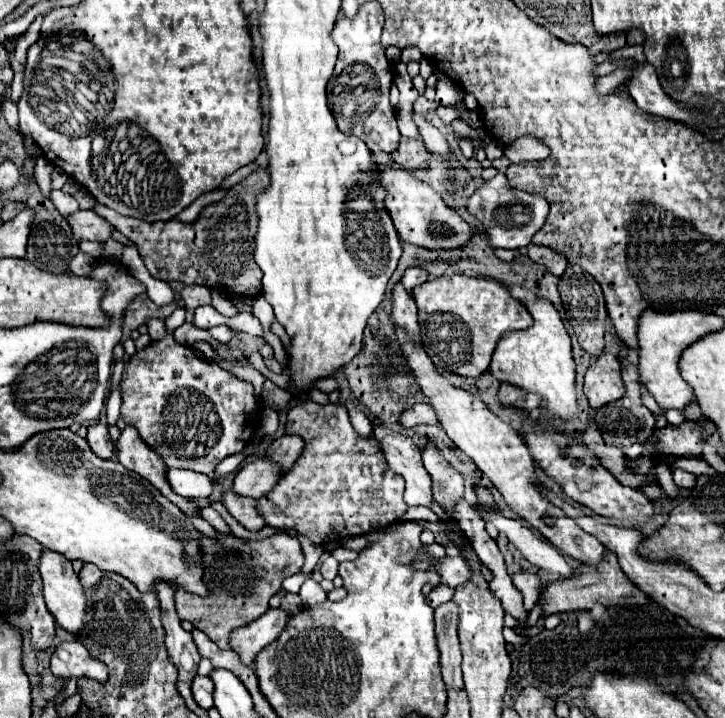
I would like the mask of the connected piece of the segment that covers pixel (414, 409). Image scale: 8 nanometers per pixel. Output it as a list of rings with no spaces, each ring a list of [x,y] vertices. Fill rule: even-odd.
[[[421,402],[421,404],[413,404],[411,408],[407,408],[403,414],[401,414],[401,426],[403,428],[413,428],[417,424],[431,424],[431,426],[439,426],[439,420],[437,420],[437,414],[433,410],[431,404],[427,402]]]

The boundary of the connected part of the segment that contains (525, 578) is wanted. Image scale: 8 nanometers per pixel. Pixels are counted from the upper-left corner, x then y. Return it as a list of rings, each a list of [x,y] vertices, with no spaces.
[[[519,572],[519,574],[513,576],[513,584],[523,594],[523,606],[529,612],[539,600],[539,590],[541,590],[539,576],[537,574],[529,574],[529,572]]]

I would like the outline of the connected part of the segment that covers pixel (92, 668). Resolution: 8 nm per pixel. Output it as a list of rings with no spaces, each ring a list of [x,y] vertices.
[[[63,642],[57,646],[51,658],[51,670],[61,678],[93,678],[97,682],[105,682],[109,672],[101,660],[91,658],[89,650],[81,642]]]

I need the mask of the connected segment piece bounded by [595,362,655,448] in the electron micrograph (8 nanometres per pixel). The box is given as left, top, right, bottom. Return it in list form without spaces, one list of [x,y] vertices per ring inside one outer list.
[[[629,362],[623,364],[623,384],[625,384],[623,398],[609,402],[595,412],[595,422],[605,444],[615,444],[619,448],[627,448],[631,444],[645,444],[651,438],[653,426],[655,426],[655,416],[641,402],[641,390],[639,390],[641,384],[639,384],[637,368],[631,366]]]

